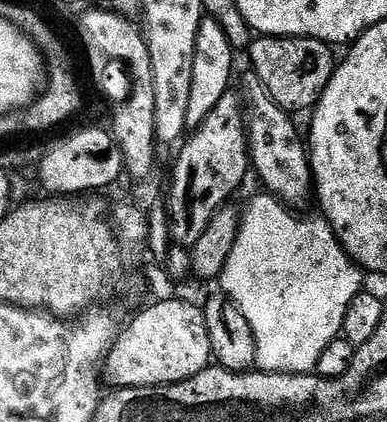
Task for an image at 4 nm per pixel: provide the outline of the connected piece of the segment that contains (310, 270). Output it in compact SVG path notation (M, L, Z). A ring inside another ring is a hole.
M261 193L247 204L246 211L244 209L241 211L236 244L232 244L232 253L228 255L228 264L224 264L222 273L222 276L230 274L234 278L230 280L221 278L220 286L274 286L274 300L272 290L270 294L260 294L258 290L254 290L250 294L238 294L233 303L237 313L244 320L248 320L250 333L256 340L257 369L267 374L308 374L316 370L321 353L341 335L344 312L348 312L350 299L363 293L361 278L363 275L360 273L358 263L352 261L345 252L340 252L338 238L325 218L321 216L297 218L294 215L297 213L279 202L273 194ZM262 270L270 270L270 278L278 280L264 282L264 276L268 278L268 274L264 274Z

